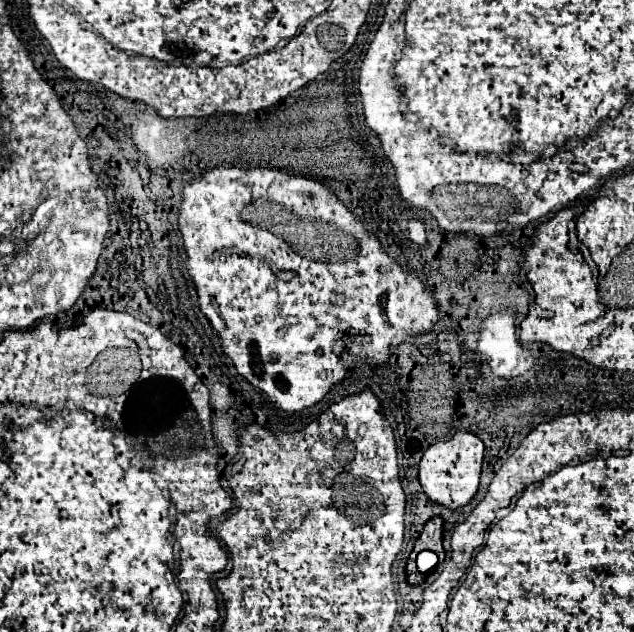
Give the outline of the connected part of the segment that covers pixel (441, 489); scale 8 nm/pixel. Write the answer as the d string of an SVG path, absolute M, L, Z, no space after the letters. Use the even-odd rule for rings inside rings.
M465 428L455 430L455 434L447 440L437 440L433 442L421 462L419 462L419 482L423 492L437 504L445 504L449 508L459 508L467 504L479 486L479 474L481 474L481 464L485 456L485 446L481 438Z

